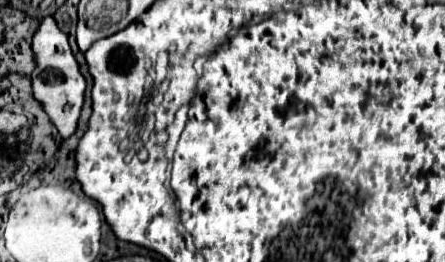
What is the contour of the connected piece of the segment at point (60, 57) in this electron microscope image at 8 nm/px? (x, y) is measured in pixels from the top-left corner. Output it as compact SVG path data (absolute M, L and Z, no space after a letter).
M51 16L41 20L37 32L33 34L31 46L33 46L33 60L35 60L35 70L31 72L33 96L37 102L41 102L43 110L47 112L51 124L57 128L61 138L67 138L77 128L77 118L79 118L79 112L83 106L85 78L79 72L79 66L69 48L67 36L57 28L57 24Z

